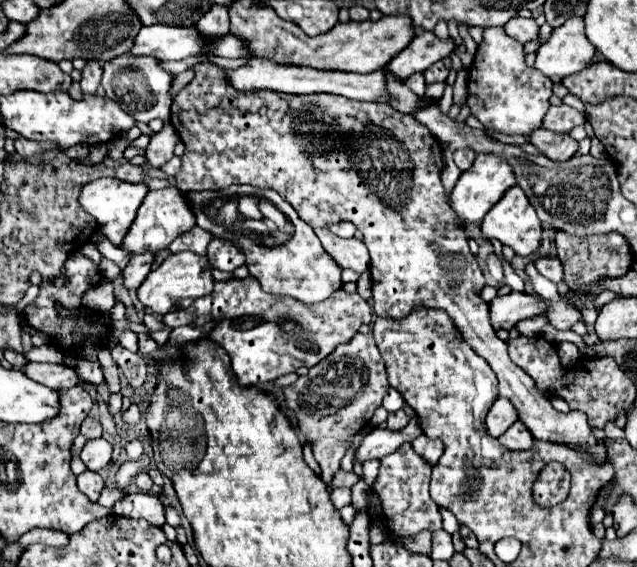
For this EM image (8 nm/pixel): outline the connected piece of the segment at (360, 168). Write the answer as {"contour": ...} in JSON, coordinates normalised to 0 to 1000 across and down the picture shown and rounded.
{"contour":[[[317,108],[305,115],[301,125],[305,136],[273,171],[267,203],[273,228],[292,256],[286,298],[276,309],[283,337],[352,333],[367,323],[389,323],[440,340],[490,404],[515,404],[534,390],[553,390],[562,407],[568,407],[581,443],[584,545],[593,559],[628,563],[656,538],[697,545],[738,612],[766,637],[785,672],[785,697],[801,704],[813,721],[813,739],[841,774],[889,781],[929,799],[936,813],[948,813],[948,778],[929,767],[920,732],[907,725],[873,725],[863,714],[863,704],[845,693],[845,683],[829,658],[801,637],[794,605],[779,594],[776,577],[769,573],[769,538],[754,524],[754,513],[763,503],[760,481],[747,450],[735,439],[728,400],[713,383],[691,319],[697,295],[691,252],[666,220],[647,203],[637,206],[634,199],[619,199],[609,185],[553,178],[534,168],[452,168],[427,157],[364,157],[361,143],[355,143],[355,122],[333,108]]]}

